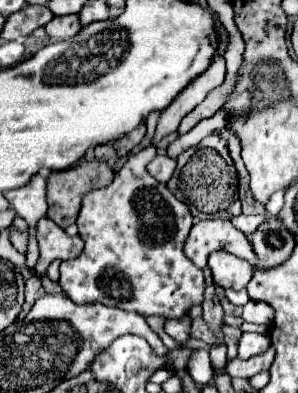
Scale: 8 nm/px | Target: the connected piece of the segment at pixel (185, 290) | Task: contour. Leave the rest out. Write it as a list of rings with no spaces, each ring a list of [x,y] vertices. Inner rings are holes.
[[[216,55],[212,67],[194,79],[194,83],[190,83],[190,87],[170,107],[166,107],[166,111],[162,111],[152,147],[132,155],[108,187],[90,191],[82,201],[76,225],[78,235],[84,241],[84,249],[76,259],[60,265],[60,287],[74,303],[102,303],[124,311],[138,311],[146,317],[182,317],[192,305],[202,303],[204,273],[186,259],[182,251],[194,221],[192,213],[164,183],[148,175],[146,163],[156,157],[154,145],[178,129],[182,117],[224,81],[224,73],[224,59]]]

